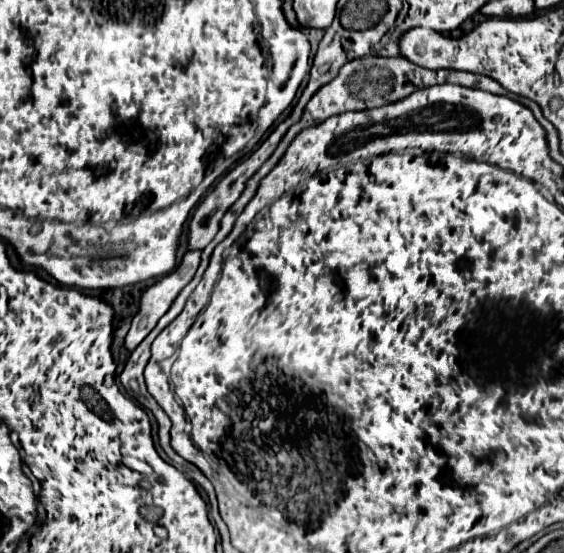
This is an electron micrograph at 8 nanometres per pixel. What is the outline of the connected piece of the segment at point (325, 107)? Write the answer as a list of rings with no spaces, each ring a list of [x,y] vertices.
[[[359,57],[359,59],[353,59],[353,61],[349,61],[349,63],[345,63],[341,69],[339,69],[339,73],[337,73],[337,77],[333,79],[333,81],[329,81],[329,85],[323,85],[321,89],[317,89],[317,93],[309,99],[309,103],[305,105],[305,109],[303,109],[303,115],[301,115],[301,121],[297,121],[297,125],[293,125],[287,133],[285,133],[285,137],[279,141],[279,145],[277,145],[277,149],[273,151],[273,155],[269,157],[269,161],[265,161],[265,169],[261,169],[261,173],[259,173],[259,169],[257,169],[257,173],[253,173],[255,177],[253,179],[249,179],[247,183],[245,183],[245,191],[241,193],[241,197],[229,207],[229,213],[225,213],[225,217],[221,219],[221,227],[219,227],[219,233],[217,233],[217,237],[201,251],[201,265],[199,265],[199,269],[197,269],[197,273],[195,273],[195,277],[183,287],[183,291],[177,295],[177,299],[173,301],[173,305],[171,305],[171,309],[159,319],[159,323],[157,323],[157,327],[141,341],[141,345],[131,353],[131,357],[129,357],[129,361],[127,361],[127,365],[125,365],[125,369],[123,369],[123,373],[121,373],[121,383],[123,383],[123,387],[125,387],[125,391],[127,391],[127,395],[129,397],[133,397],[133,399],[137,399],[137,403],[141,405],[141,407],[145,407],[145,409],[149,409],[151,413],[153,413],[153,417],[157,419],[157,425],[159,425],[159,429],[157,429],[157,433],[159,433],[159,445],[161,445],[161,449],[167,453],[167,457],[171,459],[169,463],[173,465],[173,467],[177,467],[189,481],[193,481],[195,485],[199,485],[199,487],[213,487],[211,483],[209,483],[209,479],[195,467],[195,465],[191,465],[191,463],[187,463],[185,459],[181,459],[173,449],[171,449],[171,445],[169,445],[169,429],[171,429],[171,421],[169,421],[169,417],[165,415],[165,411],[157,405],[157,401],[149,395],[149,391],[147,391],[147,387],[145,387],[145,379],[143,379],[143,369],[145,369],[145,365],[147,365],[147,361],[149,361],[149,357],[151,357],[151,353],[149,353],[149,347],[151,347],[151,343],[153,343],[153,339],[165,329],[165,325],[169,325],[181,311],[183,311],[183,307],[185,307],[185,301],[189,299],[189,295],[193,293],[193,289],[197,287],[197,283],[201,281],[201,275],[203,275],[203,271],[207,269],[207,265],[209,265],[209,257],[211,257],[211,251],[215,249],[215,245],[219,243],[219,241],[223,241],[227,235],[229,235],[229,231],[233,229],[233,223],[235,223],[235,219],[239,217],[239,213],[243,211],[243,207],[251,201],[251,197],[255,195],[255,191],[257,191],[257,187],[259,187],[259,181],[273,169],[273,165],[277,165],[277,161],[283,157],[283,153],[285,153],[285,149],[289,147],[289,143],[293,141],[293,137],[299,133],[299,131],[303,131],[305,127],[311,127],[311,125],[317,125],[317,123],[323,123],[327,117],[331,117],[331,115],[339,115],[339,113],[345,113],[345,111],[367,111],[367,109],[375,109],[375,107],[383,107],[383,105],[389,105],[389,103],[395,103],[395,101],[399,101],[399,99],[403,99],[403,97],[407,97],[407,95],[411,95],[413,91],[417,91],[417,89],[421,89],[421,87],[431,87],[431,85],[441,85],[441,83],[455,83],[455,85],[461,85],[461,87],[473,87],[473,89],[481,89],[481,91],[489,91],[489,93],[495,93],[495,95],[507,95],[507,97],[511,97],[511,93],[507,93],[497,81],[493,81],[493,79],[489,79],[489,77],[485,77],[485,75],[477,75],[477,73],[467,73],[467,71],[449,71],[449,69],[439,69],[439,71],[431,71],[431,69],[423,69],[423,67],[417,67],[417,65],[413,65],[411,61],[407,61],[405,57]]]

